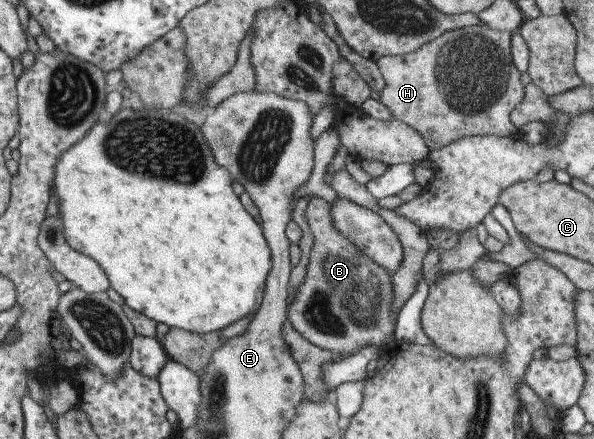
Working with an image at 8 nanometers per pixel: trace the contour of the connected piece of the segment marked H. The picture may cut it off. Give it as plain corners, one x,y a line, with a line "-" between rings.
472,25
461,29
447,32
441,37
426,43
423,48
419,48
416,52
404,56
385,56
377,60
378,66
384,75
386,86
380,94
379,102
385,105
391,112
394,119
398,119
413,126
424,138
426,144
431,151
444,148
454,141
474,136
474,135
496,135
499,137
509,137
510,135
518,135
520,130
513,123
513,112
518,105
525,100
525,86
522,82
521,70
517,69
513,59
513,33
508,31
497,31
486,25

